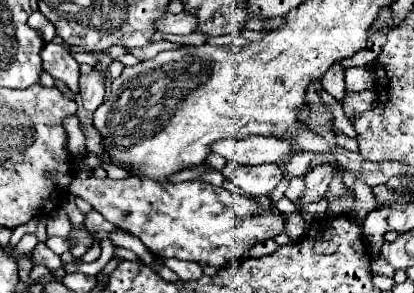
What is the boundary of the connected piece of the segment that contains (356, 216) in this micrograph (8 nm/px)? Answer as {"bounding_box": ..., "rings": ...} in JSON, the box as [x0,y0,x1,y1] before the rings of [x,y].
{"bounding_box":[348,180,378,224],"rings":[[[362,180],[354,182],[354,194],[356,194],[354,196],[354,206],[352,206],[352,212],[348,214],[348,218],[362,224],[366,214],[372,212],[378,202],[376,202],[376,196],[372,194],[372,188]]]}

